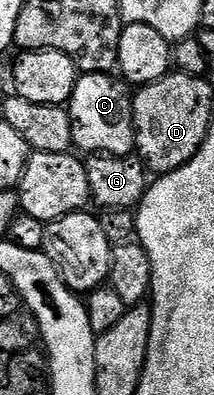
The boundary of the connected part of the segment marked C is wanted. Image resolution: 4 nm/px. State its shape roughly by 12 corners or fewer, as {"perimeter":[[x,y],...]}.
{"perimeter":[[112,73],[77,76],[66,106],[84,155],[129,156],[133,96]]}

